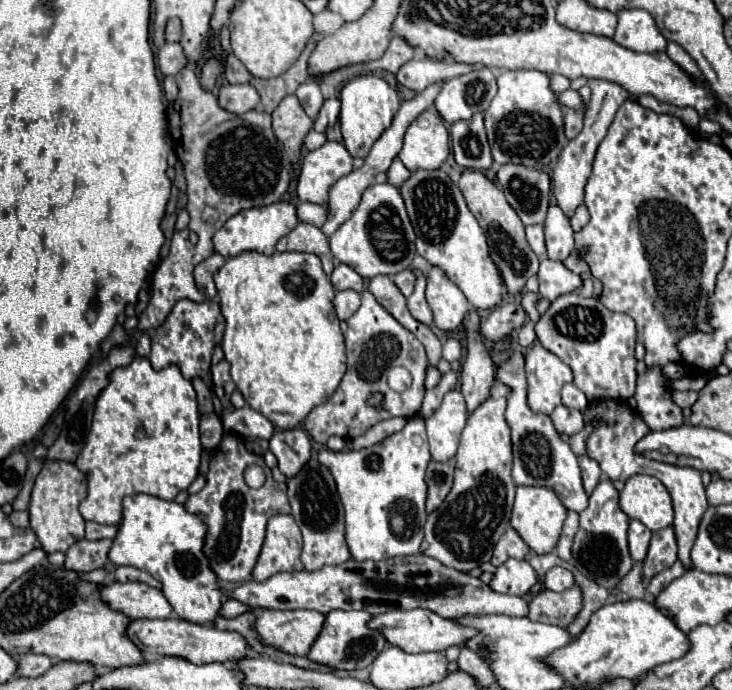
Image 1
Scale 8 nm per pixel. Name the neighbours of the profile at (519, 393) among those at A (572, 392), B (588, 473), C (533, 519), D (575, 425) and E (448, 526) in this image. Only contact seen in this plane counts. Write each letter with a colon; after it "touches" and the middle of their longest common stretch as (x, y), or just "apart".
A: apart
B: touches (581, 477)
C: touches (549, 489)
D: touches (553, 425)
E: touches (509, 427)

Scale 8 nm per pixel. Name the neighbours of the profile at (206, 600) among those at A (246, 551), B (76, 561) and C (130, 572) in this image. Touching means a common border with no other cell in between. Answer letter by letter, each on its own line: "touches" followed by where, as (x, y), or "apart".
A: touches (203, 542)
B: touches (109, 551)
C: touches (144, 571)

